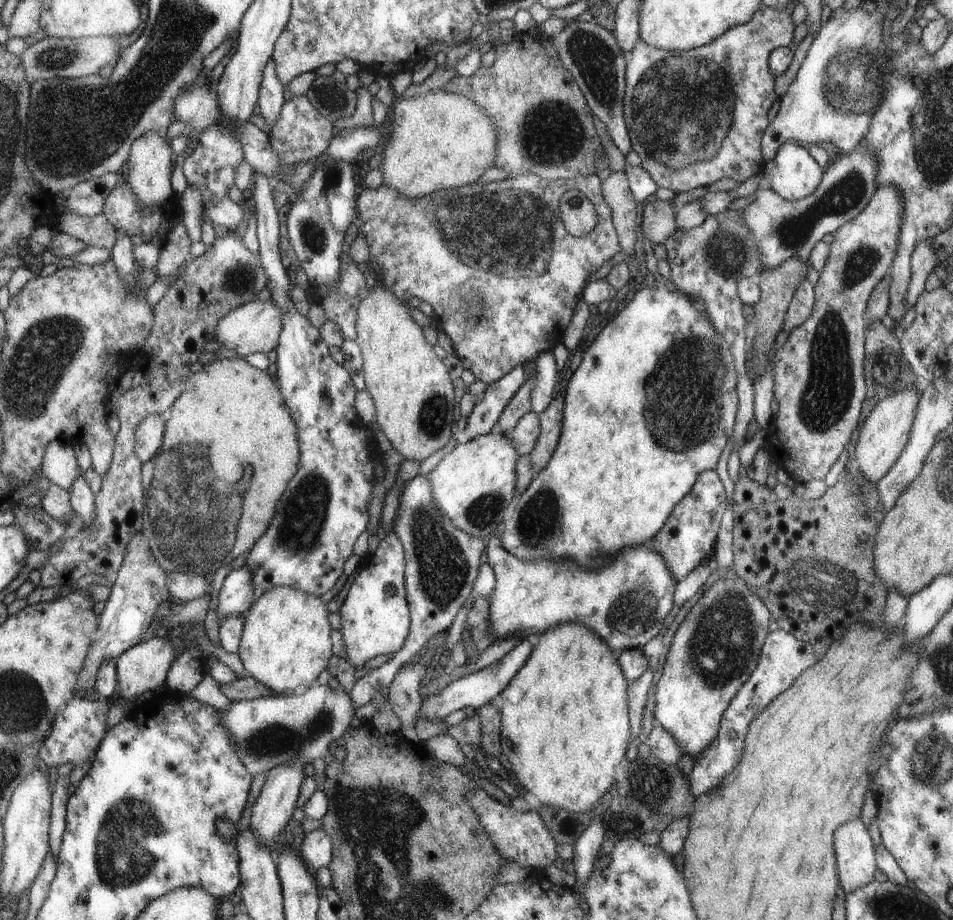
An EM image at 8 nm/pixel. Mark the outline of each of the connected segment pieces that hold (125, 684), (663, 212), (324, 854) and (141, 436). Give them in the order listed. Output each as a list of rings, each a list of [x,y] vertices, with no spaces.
[[[161,636],[141,640],[129,647],[116,663],[120,696],[135,702],[141,692],[154,693],[163,686],[165,674],[175,654],[171,644]]]
[[[655,199],[648,202],[640,214],[640,229],[650,244],[662,242],[676,229],[675,210],[670,201]]]
[[[323,828],[304,834],[300,845],[300,858],[313,874],[322,866],[328,866],[333,858],[333,844]]]
[[[168,412],[147,415],[138,424],[135,431],[135,448],[141,464],[147,462],[159,450],[168,416]]]

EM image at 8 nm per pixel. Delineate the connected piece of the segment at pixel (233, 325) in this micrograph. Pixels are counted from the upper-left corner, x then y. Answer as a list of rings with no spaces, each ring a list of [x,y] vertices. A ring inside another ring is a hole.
[[[269,299],[266,301],[251,300],[234,307],[221,319],[218,319],[215,331],[216,346],[233,350],[237,357],[244,357],[253,352],[268,353],[277,346],[278,334],[281,330],[282,310],[278,309]]]

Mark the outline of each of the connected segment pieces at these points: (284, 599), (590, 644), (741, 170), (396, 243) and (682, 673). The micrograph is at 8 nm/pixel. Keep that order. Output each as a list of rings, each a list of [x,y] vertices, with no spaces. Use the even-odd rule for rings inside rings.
[[[290,586],[273,587],[254,599],[245,612],[238,657],[254,679],[270,688],[273,694],[291,694],[296,686],[315,681],[331,656],[329,622],[325,604],[311,593]]]
[[[570,622],[555,625],[553,628],[537,634],[533,639],[532,649],[527,660],[498,694],[501,758],[508,770],[515,776],[517,788],[531,792],[540,803],[550,804],[575,814],[589,812],[601,796],[609,791],[609,786],[613,784],[613,768],[625,754],[625,748],[629,742],[630,724],[627,722],[627,697],[627,680],[625,680],[622,666],[617,664],[617,660],[613,658],[610,646],[590,628],[579,622]]]
[[[761,4],[746,23],[731,27],[710,43],[686,51],[666,51],[646,45],[643,41],[635,41],[625,69],[623,118],[630,148],[639,154],[641,162],[673,162],[641,164],[641,168],[658,187],[668,188],[676,194],[708,187],[720,178],[729,178],[740,184],[751,174],[759,174],[760,140],[767,124],[770,124],[767,122],[767,110],[775,102],[773,75],[767,72],[767,61],[774,48],[787,47],[791,42],[794,28],[790,14],[793,6],[775,10]]]
[[[519,174],[513,178],[507,177],[503,180],[488,183],[464,184],[455,188],[439,189],[420,197],[406,197],[398,193],[395,189],[387,185],[379,185],[376,188],[362,188],[356,196],[356,216],[354,221],[359,234],[365,239],[368,248],[369,268],[380,277],[382,285],[385,286],[402,302],[406,302],[411,296],[428,302],[434,311],[434,319],[437,328],[447,334],[454,350],[454,356],[459,359],[464,369],[470,370],[476,380],[481,380],[485,384],[494,383],[501,379],[503,374],[509,372],[513,367],[526,363],[541,355],[542,352],[549,352],[561,340],[561,335],[565,332],[571,320],[574,306],[584,290],[583,284],[591,272],[595,272],[601,262],[611,258],[616,252],[621,250],[621,242],[618,240],[617,230],[613,225],[613,213],[606,204],[602,195],[601,182],[596,176],[575,175],[570,179],[543,180],[540,176],[531,174]],[[569,189],[577,189],[582,192],[589,202],[594,206],[596,212],[595,226],[583,236],[571,236],[563,230],[561,220],[559,220],[559,198],[563,192]]]
[[[721,577],[697,598],[678,625],[666,654],[661,677],[654,688],[656,702],[653,716],[655,724],[661,725],[672,736],[682,754],[697,758],[717,736],[723,711],[741,690],[742,684],[750,677],[761,658],[769,613],[763,600],[754,595],[741,579]]]

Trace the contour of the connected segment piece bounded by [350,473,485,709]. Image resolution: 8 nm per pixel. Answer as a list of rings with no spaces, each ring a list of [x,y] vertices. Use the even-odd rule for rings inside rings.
[[[419,473],[405,482],[399,492],[392,530],[400,540],[404,552],[404,587],[410,625],[402,647],[385,664],[365,673],[354,682],[350,696],[355,709],[367,704],[377,696],[377,692],[387,691],[399,668],[415,657],[428,639],[447,630],[461,604],[471,596],[473,580],[478,576],[477,566],[485,550],[481,537],[471,536],[455,527],[452,520],[440,511],[432,495],[428,476]]]

